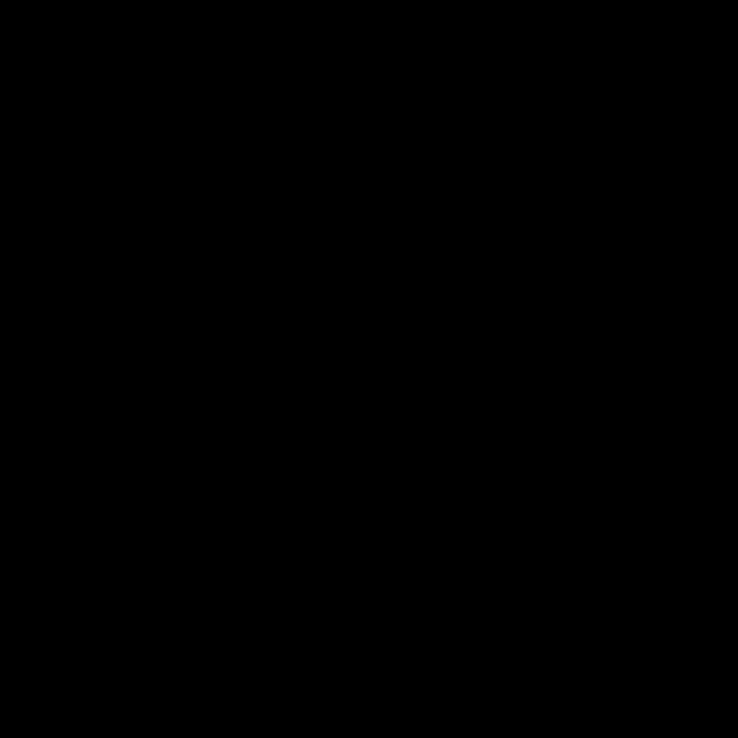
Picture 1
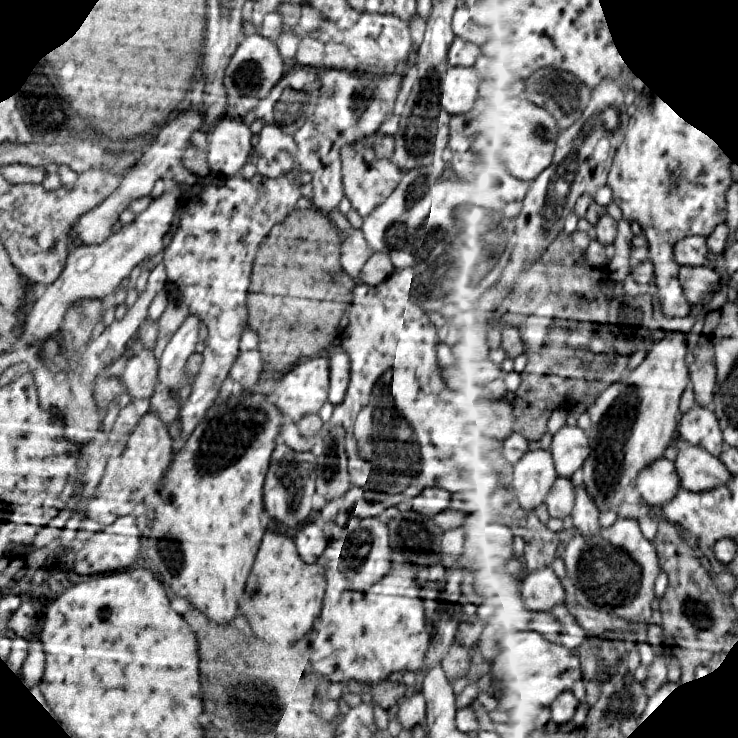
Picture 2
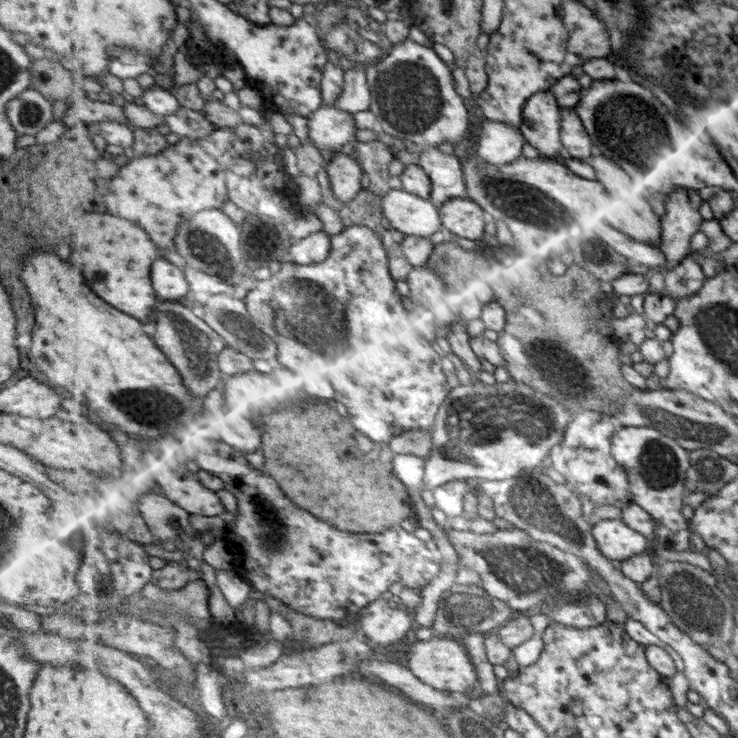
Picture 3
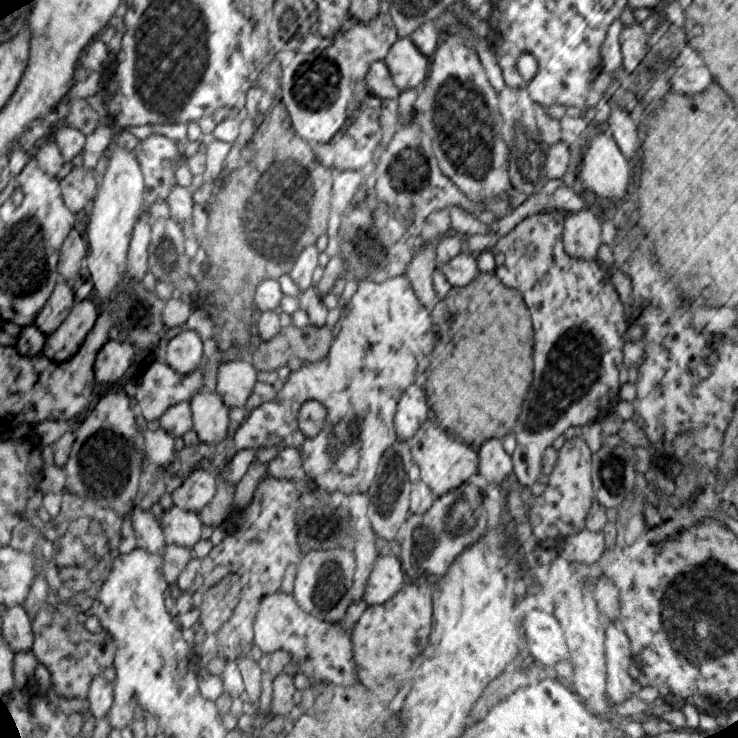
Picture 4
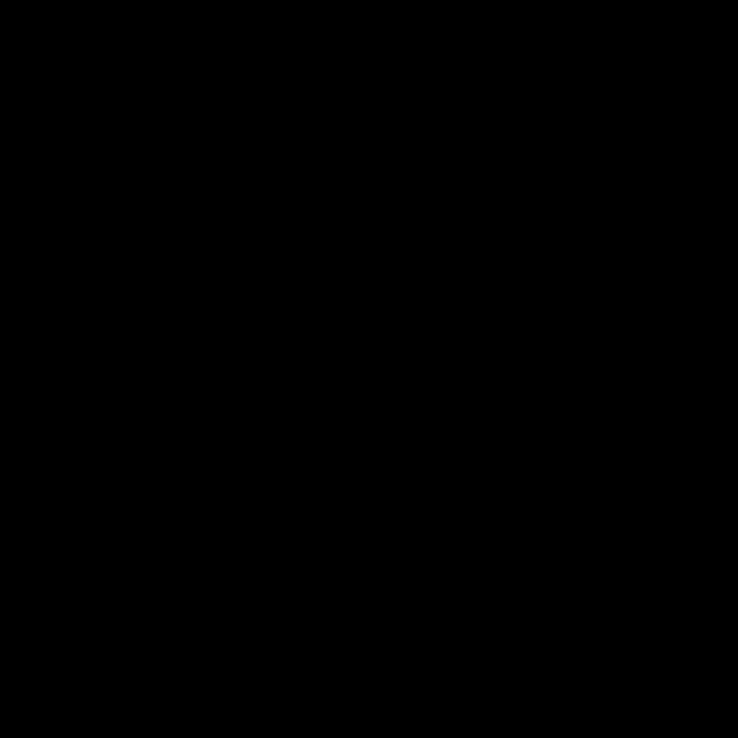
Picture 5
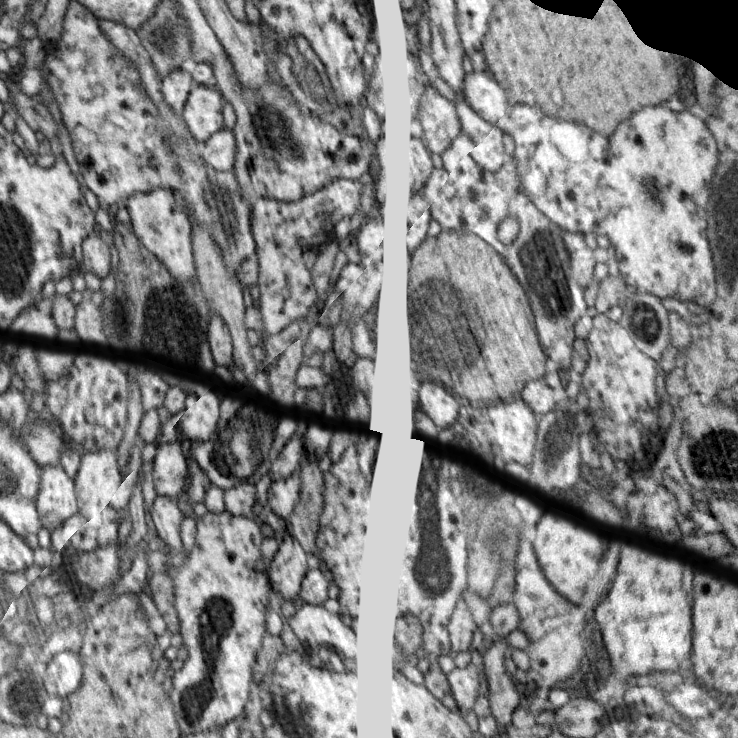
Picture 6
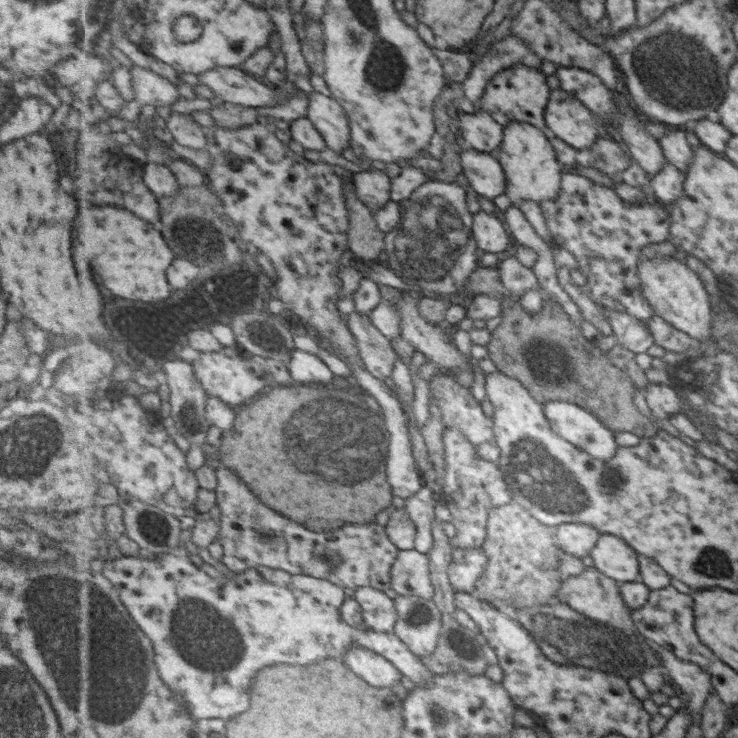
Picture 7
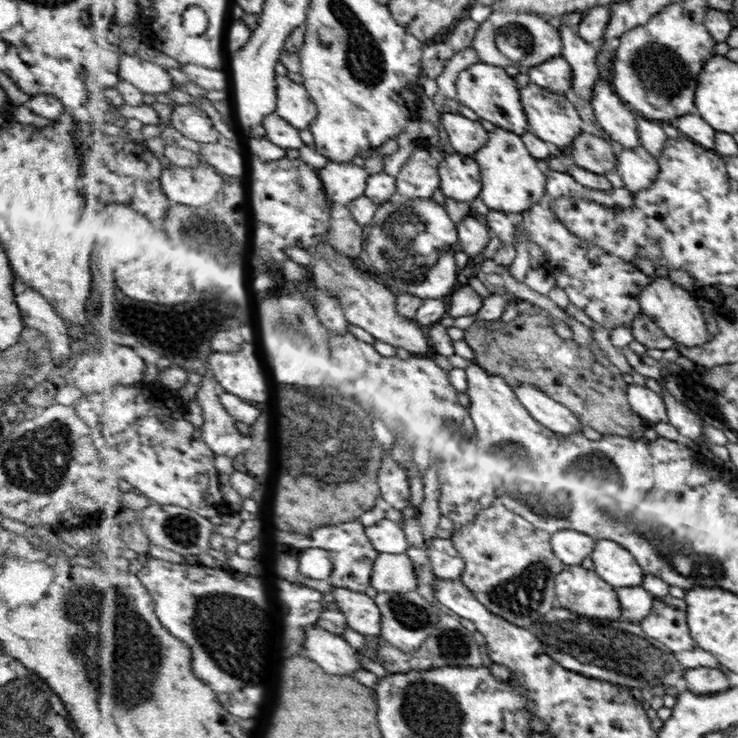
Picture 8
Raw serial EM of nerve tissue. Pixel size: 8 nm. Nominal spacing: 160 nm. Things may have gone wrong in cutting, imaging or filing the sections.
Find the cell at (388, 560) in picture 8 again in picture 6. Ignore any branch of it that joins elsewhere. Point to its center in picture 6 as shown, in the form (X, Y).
(416, 165)

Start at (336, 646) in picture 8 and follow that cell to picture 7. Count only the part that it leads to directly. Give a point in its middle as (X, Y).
(377, 670)

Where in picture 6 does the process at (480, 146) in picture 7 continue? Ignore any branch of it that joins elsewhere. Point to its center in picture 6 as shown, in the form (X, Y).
(166, 516)

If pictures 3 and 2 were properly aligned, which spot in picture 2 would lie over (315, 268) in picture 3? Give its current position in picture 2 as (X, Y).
(422, 484)

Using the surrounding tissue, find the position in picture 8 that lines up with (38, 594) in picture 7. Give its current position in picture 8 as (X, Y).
(58, 598)

